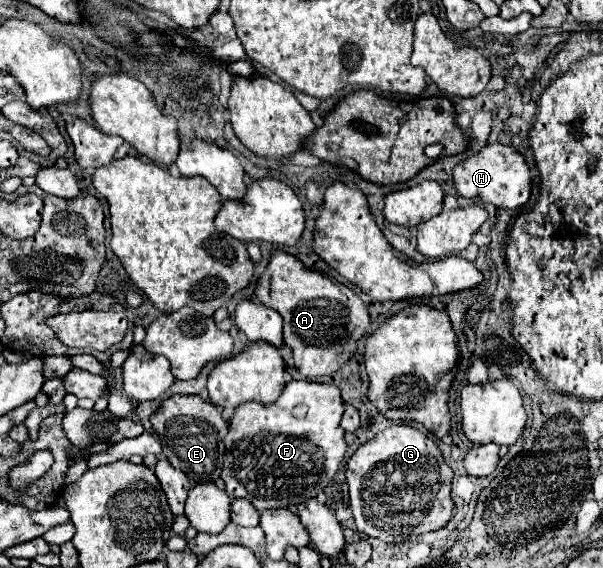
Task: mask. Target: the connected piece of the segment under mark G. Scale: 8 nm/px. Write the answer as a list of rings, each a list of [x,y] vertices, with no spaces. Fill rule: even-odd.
[[[393,425],[381,431],[373,441],[361,445],[351,455],[345,475],[347,475],[351,509],[357,531],[367,537],[375,537],[387,543],[403,543],[421,533],[429,533],[445,527],[453,517],[453,509],[455,509],[455,503],[451,499],[453,469],[445,463],[435,441],[409,425]]]

